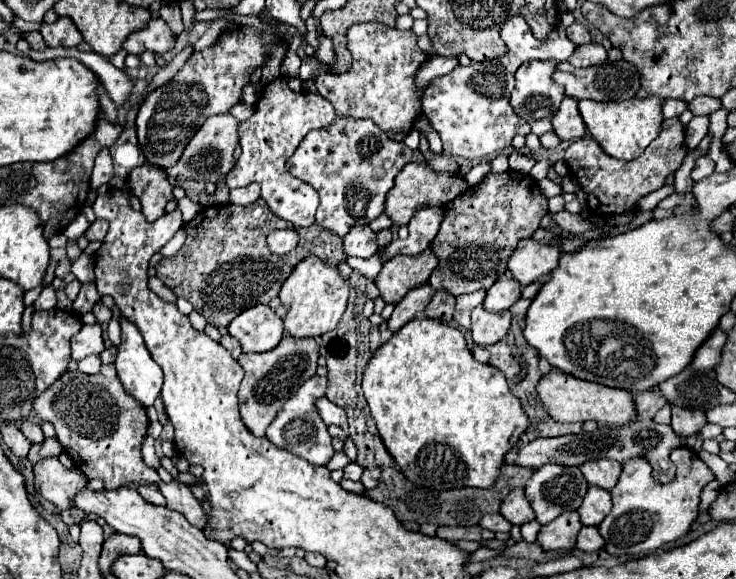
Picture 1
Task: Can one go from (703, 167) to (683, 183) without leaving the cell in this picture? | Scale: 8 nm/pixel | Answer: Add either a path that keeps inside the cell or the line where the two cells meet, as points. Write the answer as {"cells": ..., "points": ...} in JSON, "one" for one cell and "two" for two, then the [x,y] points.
{"cells":"two","points":[[695,181],[692,180],[691,171],[694,167],[694,162],[698,159],[698,156],[704,154]]}

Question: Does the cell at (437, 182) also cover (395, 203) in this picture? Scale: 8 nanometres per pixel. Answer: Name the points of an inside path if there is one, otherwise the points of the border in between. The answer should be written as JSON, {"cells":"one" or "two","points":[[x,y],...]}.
{"cells":"one","points":[[409,201]]}

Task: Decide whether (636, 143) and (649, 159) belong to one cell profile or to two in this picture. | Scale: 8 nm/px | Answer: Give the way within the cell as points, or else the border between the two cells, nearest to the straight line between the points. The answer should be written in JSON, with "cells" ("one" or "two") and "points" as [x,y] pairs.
{"cells":"two","points":[[592,138],[598,142],[606,154],[618,160],[635,160],[660,135],[665,119]]}

